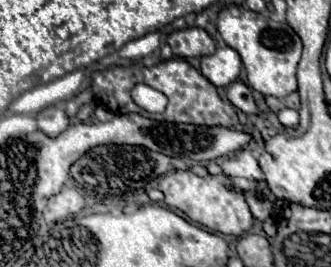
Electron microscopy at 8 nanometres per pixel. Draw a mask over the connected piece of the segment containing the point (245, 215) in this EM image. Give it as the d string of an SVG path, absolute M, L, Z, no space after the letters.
M170 171L162 177L158 189L164 193L164 203L170 209L180 209L192 221L214 231L240 237L254 225L254 217L248 209L248 203L244 201L244 195L234 189L234 183L224 173L198 177L192 171Z

